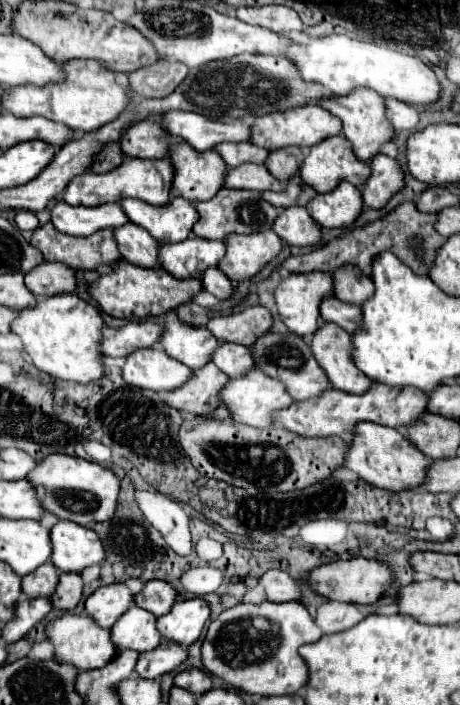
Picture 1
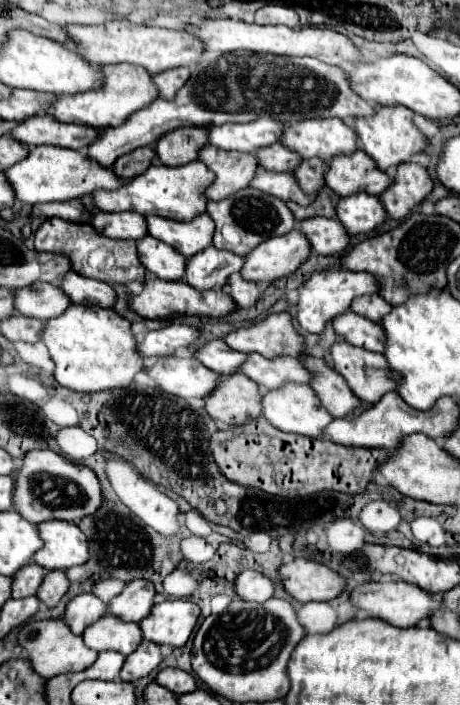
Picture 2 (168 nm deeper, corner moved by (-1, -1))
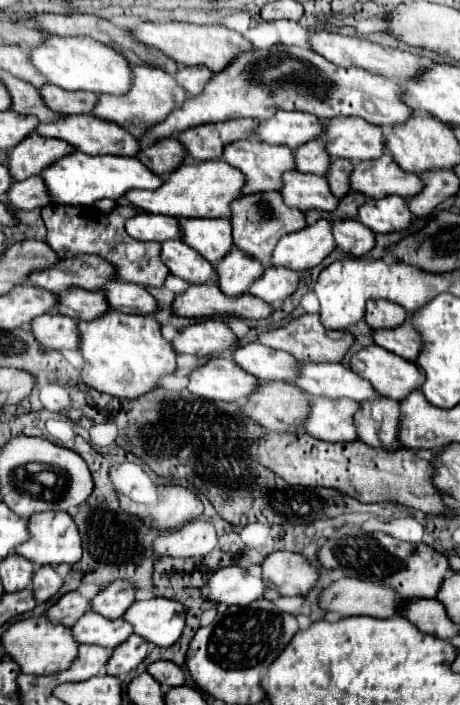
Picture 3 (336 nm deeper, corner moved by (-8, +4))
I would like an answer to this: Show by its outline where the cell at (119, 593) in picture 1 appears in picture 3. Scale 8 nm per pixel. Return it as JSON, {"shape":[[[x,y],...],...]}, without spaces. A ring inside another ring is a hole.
{"shape":[[[68,592],[64,594],[50,610],[48,610],[48,618],[54,624],[64,624],[68,628],[72,628],[88,610],[90,610],[90,600],[86,600],[80,592]]]}

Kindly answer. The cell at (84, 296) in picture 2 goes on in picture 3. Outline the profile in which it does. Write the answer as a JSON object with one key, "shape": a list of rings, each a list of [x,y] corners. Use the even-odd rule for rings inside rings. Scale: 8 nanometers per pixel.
{"shape":[[[122,280],[106,282],[100,292],[106,296],[110,308],[128,314],[152,314],[156,310],[156,300],[140,284],[130,284]]]}

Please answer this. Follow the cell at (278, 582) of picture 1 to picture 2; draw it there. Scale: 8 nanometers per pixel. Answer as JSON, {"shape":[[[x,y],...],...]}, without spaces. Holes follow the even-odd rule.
{"shape":[[[241,571],[235,579],[235,595],[245,601],[267,601],[273,597],[273,583],[257,571]]]}

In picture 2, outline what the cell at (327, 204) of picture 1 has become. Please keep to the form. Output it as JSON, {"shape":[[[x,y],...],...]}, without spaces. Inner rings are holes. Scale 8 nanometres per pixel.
{"shape":[[[357,193],[341,199],[341,203],[337,205],[337,217],[345,225],[349,235],[357,235],[379,229],[387,219],[387,211],[379,197]]]}

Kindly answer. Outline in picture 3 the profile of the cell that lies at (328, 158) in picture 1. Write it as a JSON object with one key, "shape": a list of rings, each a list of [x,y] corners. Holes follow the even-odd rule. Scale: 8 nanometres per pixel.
{"shape":[[[386,152],[382,158],[358,162],[350,176],[350,188],[376,200],[392,194],[410,198],[422,190],[422,180],[418,174],[400,170]]]}

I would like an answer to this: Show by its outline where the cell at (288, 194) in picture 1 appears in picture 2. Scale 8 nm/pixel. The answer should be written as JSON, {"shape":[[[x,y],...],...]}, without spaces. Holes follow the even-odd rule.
{"shape":[[[323,187],[323,189],[319,191],[319,195],[313,197],[313,203],[311,203],[309,207],[301,207],[301,205],[297,205],[297,203],[287,203],[287,205],[291,207],[295,219],[301,221],[301,219],[317,217],[317,215],[321,215],[321,217],[335,217],[335,215],[337,215],[335,209],[337,209],[339,199],[341,199],[341,197],[339,197],[337,193],[329,191],[329,187]]]}

